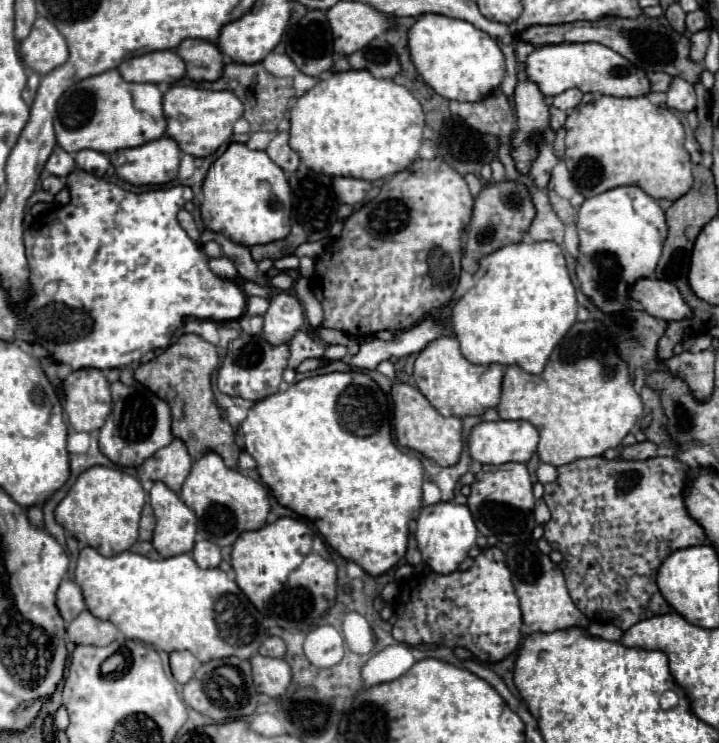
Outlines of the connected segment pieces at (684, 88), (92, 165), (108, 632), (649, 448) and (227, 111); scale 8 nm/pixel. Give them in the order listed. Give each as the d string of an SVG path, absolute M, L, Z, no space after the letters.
M674 77L672 89L668 89L668 101L666 101L666 105L670 109L682 111L682 113L694 111L696 109L696 93L694 93L694 87L688 81L684 81L680 77Z
M88 149L86 151L78 151L74 155L74 161L76 161L76 165L80 169L84 169L84 171L88 171L92 175L98 175L98 177L102 177L106 173L108 165L110 165L110 159L108 159L106 153L88 151Z
M90 611L80 613L68 627L66 627L68 639L76 645L110 645L116 639L116 625L110 621L96 619Z
M642 441L630 447L622 447L620 457L622 459L650 459L650 457L656 457L656 449L658 447L652 441Z
M174 85L164 93L164 115L168 121L166 135L176 139L180 149L192 157L208 157L232 137L234 123L242 117L244 105L232 91L210 91Z

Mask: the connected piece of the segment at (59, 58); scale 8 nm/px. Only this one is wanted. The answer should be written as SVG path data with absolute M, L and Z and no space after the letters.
M38 17L30 35L20 43L20 55L32 71L44 75L68 59L68 47L62 33L46 17Z

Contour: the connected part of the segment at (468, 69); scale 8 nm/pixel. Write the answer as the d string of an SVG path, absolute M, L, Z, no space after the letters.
M426 13L412 25L408 45L418 73L438 95L446 99L480 101L502 83L506 63L498 43L468 21Z

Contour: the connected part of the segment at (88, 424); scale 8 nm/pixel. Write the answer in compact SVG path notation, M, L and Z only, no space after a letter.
M78 369L64 379L64 411L74 431L98 431L112 411L108 381L100 369Z

